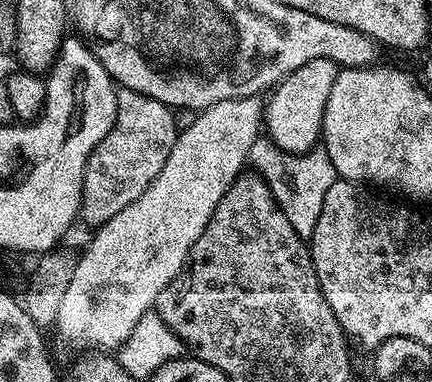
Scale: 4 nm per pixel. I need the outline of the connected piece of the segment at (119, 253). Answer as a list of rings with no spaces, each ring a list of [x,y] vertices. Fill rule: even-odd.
[[[256,95],[221,101],[196,112],[190,119],[193,120],[186,127],[184,124],[180,128],[175,145],[171,145],[171,154],[163,161],[163,169],[159,169],[159,177],[155,177],[127,209],[119,209],[111,221],[96,228],[89,248],[76,256],[71,279],[55,314],[59,338],[69,343],[82,343],[85,349],[96,349],[101,353],[113,353],[116,347],[125,347],[135,325],[156,308],[159,293],[184,271],[191,249],[213,219],[219,201],[246,170],[245,158],[248,160],[252,156],[255,141],[263,131],[263,103]]]

